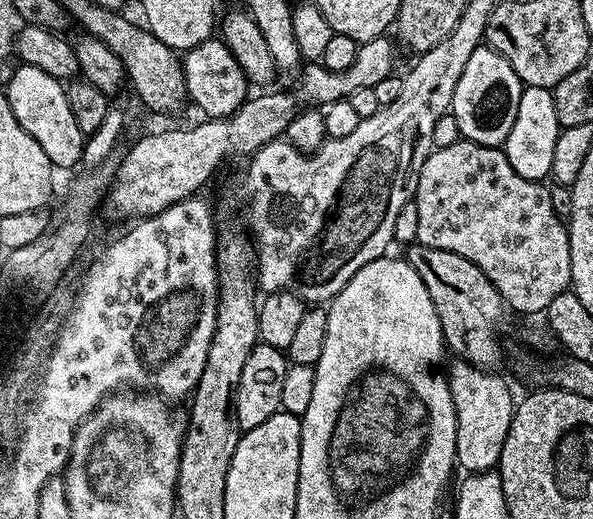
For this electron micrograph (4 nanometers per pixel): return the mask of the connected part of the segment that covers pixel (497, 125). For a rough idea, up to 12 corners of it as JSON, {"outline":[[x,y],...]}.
{"outline":[[478,46],[451,114],[462,137],[504,145],[522,87],[511,62]]}

